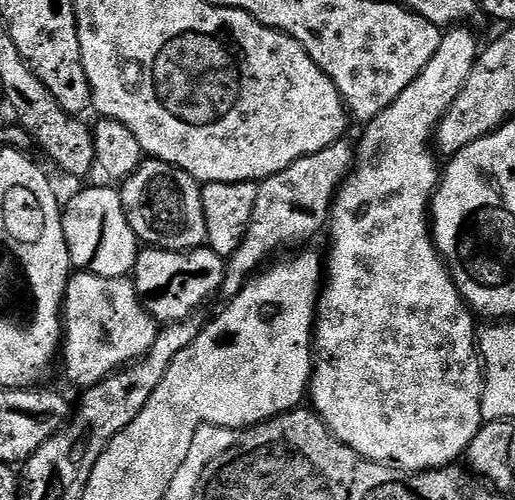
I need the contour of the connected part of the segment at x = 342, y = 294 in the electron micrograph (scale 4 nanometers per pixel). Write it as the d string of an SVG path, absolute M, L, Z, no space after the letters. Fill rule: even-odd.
M452 29L449 33L447 30L441 36L434 59L426 63L418 79L410 83L410 87L406 87L406 91L398 95L395 103L386 107L386 111L379 113L375 121L371 122L369 129L372 130L368 133L368 141L372 145L380 145L380 150L373 157L366 158L361 165L359 162L348 174L347 181L341 185L335 201L332 202L330 214L332 250L329 251L328 257L326 253L326 284L318 302L318 320L314 325L314 370L310 401L313 401L311 404L315 412L319 413L321 419L328 424L328 430L339 441L346 443L364 457L369 457L371 461L391 463L409 471L443 469L451 466L451 461L456 461L459 457L461 460L467 454L472 440L478 435L480 426L485 422L482 415L484 371L478 352L478 321L468 304L464 302L463 295L456 289L430 232L430 202L433 200L436 186L440 184L442 169L439 164L436 166L436 157L428 150L427 145L427 141L433 140L436 126L440 124L454 99L458 99L458 95L464 90L464 84L470 79L472 68L476 66L477 56L476 37L470 30Z

